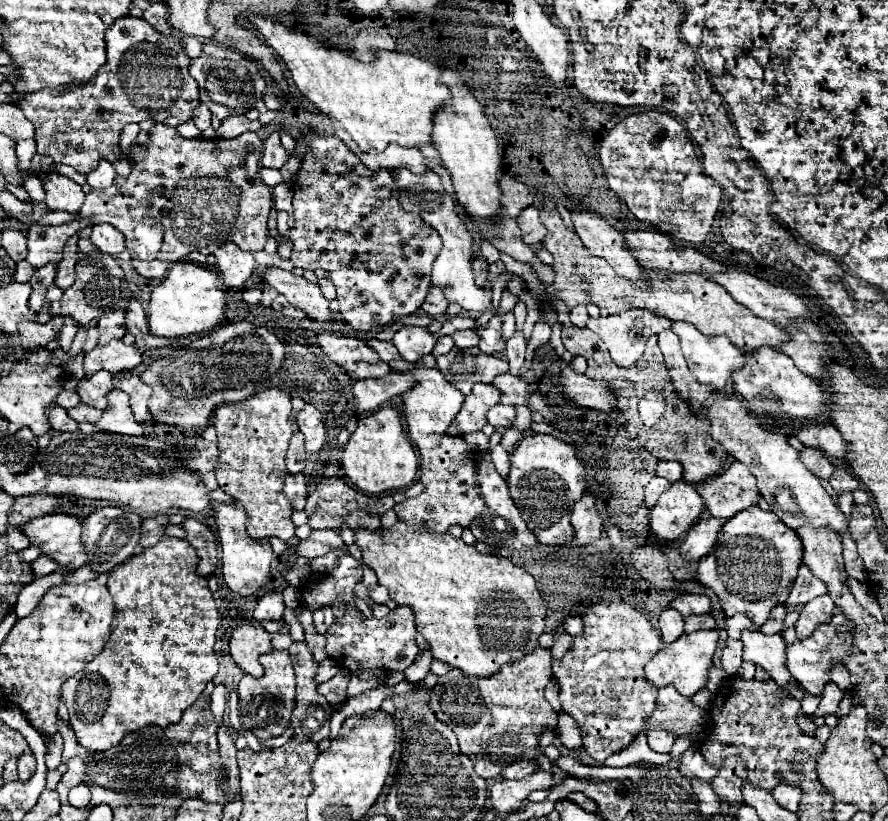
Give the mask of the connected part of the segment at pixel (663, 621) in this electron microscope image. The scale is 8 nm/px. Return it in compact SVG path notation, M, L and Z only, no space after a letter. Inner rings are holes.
M667 608L659 618L659 630L661 630L661 640L665 644L675 642L683 634L683 616L679 612Z

